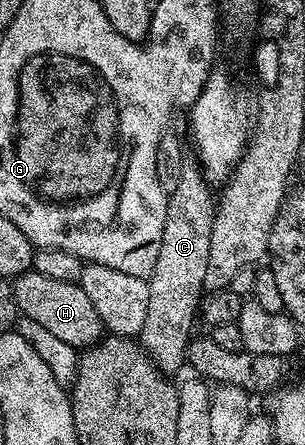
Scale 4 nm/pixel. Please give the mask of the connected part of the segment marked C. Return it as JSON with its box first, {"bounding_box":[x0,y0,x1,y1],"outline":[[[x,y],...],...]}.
{"bounding_box":[138,156,217,376],"outline":[[[186,156],[182,160],[178,188],[168,195],[166,224],[162,228],[158,260],[154,264],[154,272],[147,278],[150,312],[146,316],[146,324],[142,324],[138,341],[152,363],[169,376],[176,376],[180,369],[185,369],[188,344],[194,337],[192,325],[198,322],[198,311],[206,294],[204,281],[206,264],[210,264],[210,232],[217,209],[211,189],[213,187],[205,178],[199,161]]]}

